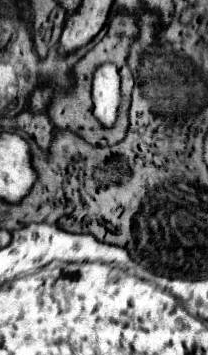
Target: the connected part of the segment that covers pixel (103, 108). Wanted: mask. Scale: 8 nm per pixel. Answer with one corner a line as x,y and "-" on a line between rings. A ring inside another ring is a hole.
105,63
95,71
93,77
93,115
101,125
111,127
117,119
119,105
119,73
113,63

